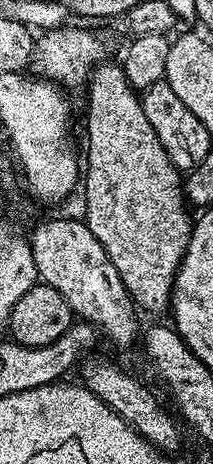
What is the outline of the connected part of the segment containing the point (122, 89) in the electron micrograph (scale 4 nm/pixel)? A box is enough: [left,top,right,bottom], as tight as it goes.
[84,63,192,313]

